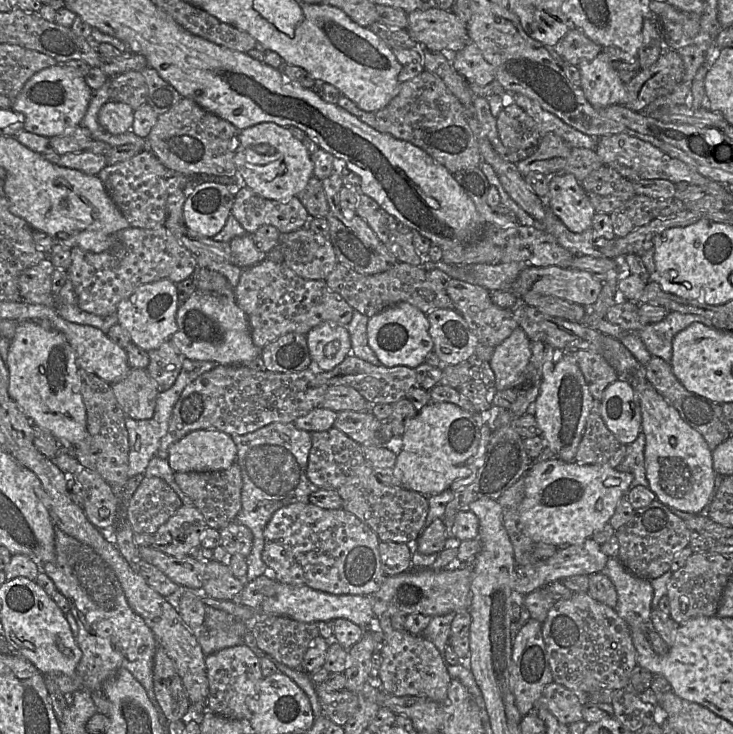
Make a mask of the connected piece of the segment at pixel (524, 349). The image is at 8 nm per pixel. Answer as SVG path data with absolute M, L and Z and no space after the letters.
M516 328L494 348L490 366L495 373L496 390L513 388L531 360L531 341L527 334Z

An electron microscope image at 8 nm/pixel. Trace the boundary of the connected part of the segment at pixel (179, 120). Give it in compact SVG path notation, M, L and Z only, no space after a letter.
M182 97L171 110L158 116L146 142L147 149L170 170L186 176L236 178L234 156L239 133L230 122L204 110L192 99Z

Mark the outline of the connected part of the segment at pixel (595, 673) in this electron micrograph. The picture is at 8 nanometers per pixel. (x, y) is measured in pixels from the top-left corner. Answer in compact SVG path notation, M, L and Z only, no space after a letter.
M573 593L571 598L555 602L542 623L541 630L553 682L584 693L603 689L618 690L628 686L632 670L637 665L636 650L629 627L616 609L594 600L588 593Z

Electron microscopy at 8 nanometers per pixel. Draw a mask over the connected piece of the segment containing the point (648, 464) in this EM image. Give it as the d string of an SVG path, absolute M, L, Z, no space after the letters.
M647 381L632 383L639 398L645 435L644 460L649 489L668 508L698 514L711 501L714 489L712 451L705 440Z

